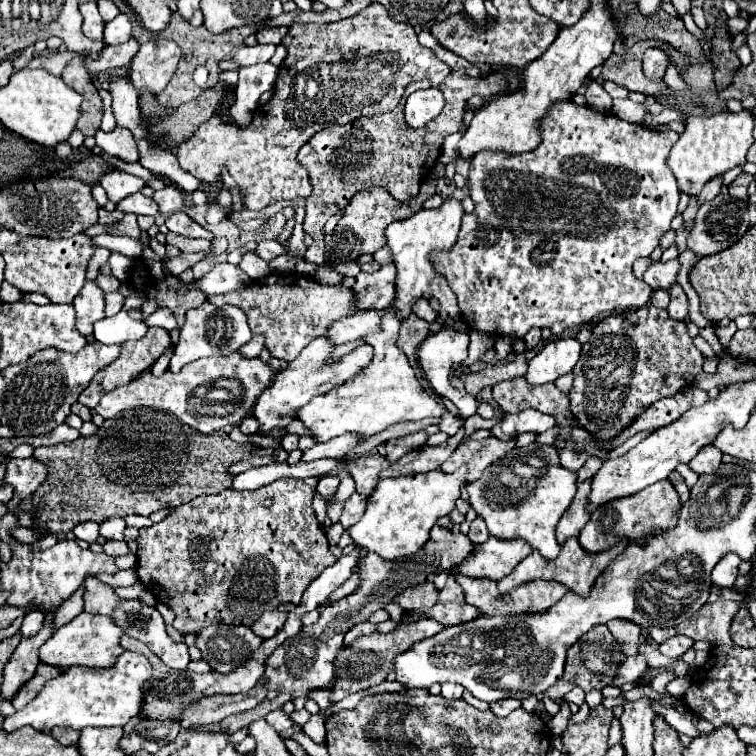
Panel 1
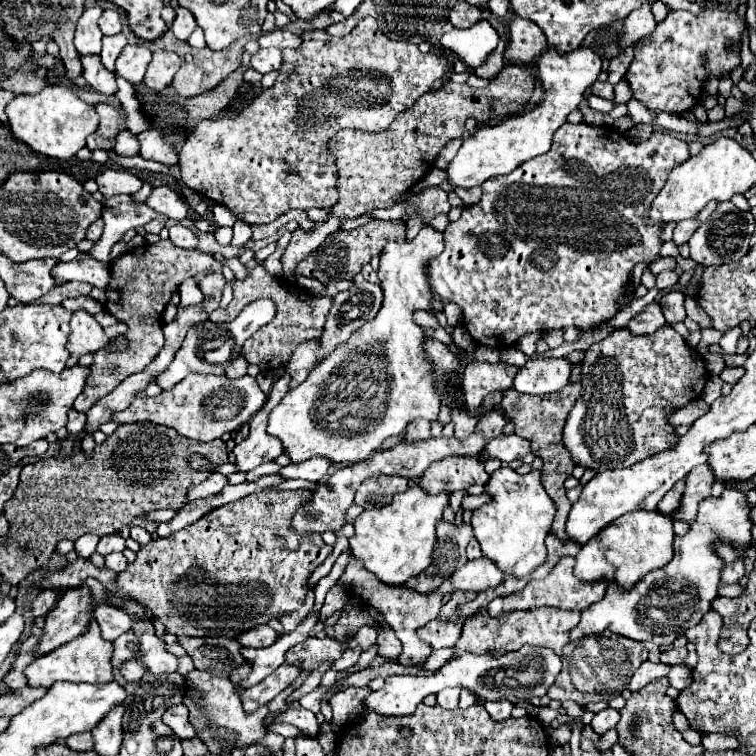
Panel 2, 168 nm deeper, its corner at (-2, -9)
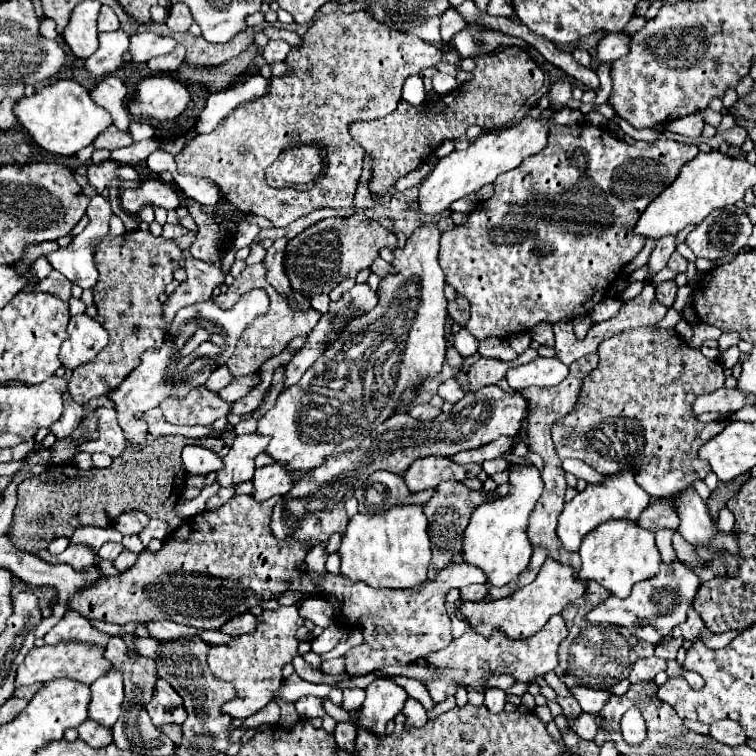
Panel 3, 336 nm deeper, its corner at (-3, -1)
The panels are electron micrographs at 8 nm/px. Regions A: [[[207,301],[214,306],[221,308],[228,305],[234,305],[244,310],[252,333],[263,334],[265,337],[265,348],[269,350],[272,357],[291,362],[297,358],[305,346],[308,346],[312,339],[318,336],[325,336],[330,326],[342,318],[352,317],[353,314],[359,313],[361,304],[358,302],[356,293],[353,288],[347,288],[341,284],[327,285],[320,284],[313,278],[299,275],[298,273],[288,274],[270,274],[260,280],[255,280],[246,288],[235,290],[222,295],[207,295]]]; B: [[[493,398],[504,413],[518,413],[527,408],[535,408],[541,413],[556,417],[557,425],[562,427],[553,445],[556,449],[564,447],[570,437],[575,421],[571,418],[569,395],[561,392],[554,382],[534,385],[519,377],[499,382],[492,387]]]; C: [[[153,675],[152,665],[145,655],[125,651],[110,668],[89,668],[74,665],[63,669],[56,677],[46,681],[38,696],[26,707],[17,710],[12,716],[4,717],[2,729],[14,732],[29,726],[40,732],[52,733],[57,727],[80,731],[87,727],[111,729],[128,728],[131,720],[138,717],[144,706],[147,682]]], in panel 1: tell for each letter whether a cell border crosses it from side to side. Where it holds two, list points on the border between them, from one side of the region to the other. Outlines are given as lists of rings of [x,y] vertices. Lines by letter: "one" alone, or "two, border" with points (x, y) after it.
A: one
B: one
C: one

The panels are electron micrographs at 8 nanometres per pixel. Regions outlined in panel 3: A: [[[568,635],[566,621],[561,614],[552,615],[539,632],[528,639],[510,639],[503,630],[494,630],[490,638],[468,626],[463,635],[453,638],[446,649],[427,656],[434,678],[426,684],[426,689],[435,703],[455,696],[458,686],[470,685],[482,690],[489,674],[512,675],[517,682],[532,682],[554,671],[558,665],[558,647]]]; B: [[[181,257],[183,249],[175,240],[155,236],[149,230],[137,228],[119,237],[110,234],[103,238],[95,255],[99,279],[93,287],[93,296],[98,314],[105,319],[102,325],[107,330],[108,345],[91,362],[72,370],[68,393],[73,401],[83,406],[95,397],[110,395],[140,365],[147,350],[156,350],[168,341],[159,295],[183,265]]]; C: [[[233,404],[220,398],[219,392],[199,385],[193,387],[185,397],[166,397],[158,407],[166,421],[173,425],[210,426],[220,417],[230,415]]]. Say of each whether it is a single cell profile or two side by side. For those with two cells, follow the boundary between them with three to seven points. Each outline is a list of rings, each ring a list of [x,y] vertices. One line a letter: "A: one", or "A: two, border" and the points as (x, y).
A: one
B: one
C: one

